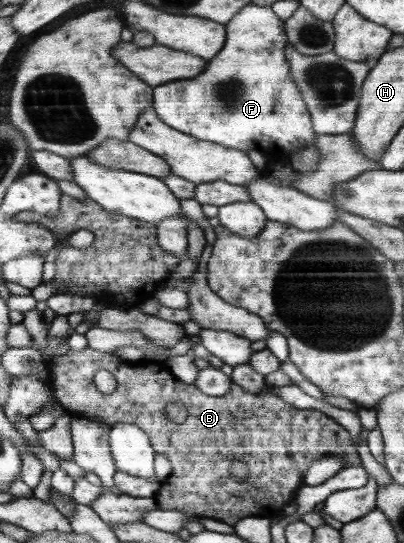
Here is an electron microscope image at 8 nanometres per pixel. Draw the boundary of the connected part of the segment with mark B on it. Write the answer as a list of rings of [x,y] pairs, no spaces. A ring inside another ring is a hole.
[[[91,347],[81,352],[67,349],[65,356],[49,360],[48,366],[49,387],[69,416],[97,420],[109,428],[119,422],[135,424],[149,435],[153,451],[169,459],[171,474],[161,481],[161,488],[156,495],[161,510],[178,510],[183,514],[215,518],[233,527],[240,520],[251,516],[273,520],[281,516],[283,506],[293,500],[293,494],[299,490],[299,486],[305,486],[304,474],[314,460],[333,456],[341,459],[344,467],[361,465],[356,445],[341,424],[320,410],[295,408],[294,404],[271,393],[256,395],[233,384],[223,396],[208,395],[193,383],[177,380],[165,364],[129,363],[119,359],[115,352],[103,352]],[[98,370],[107,370],[115,376],[117,386],[113,393],[104,394],[95,387],[93,376]],[[169,402],[181,402],[186,406],[188,416],[181,424],[167,419],[164,408]],[[234,460],[245,460],[249,476],[247,482],[235,482],[231,478]]]

